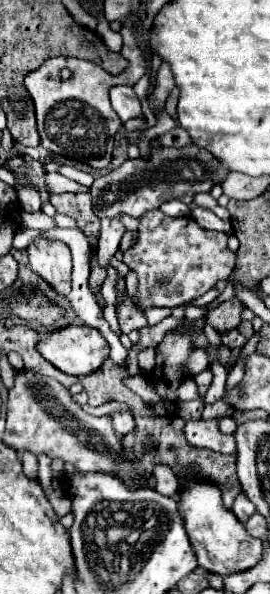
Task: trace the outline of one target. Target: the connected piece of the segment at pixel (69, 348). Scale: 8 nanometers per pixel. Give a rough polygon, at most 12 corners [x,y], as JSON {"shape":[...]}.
{"shape":[[88,325],[64,327],[38,343],[54,367],[84,377],[110,355]]}

